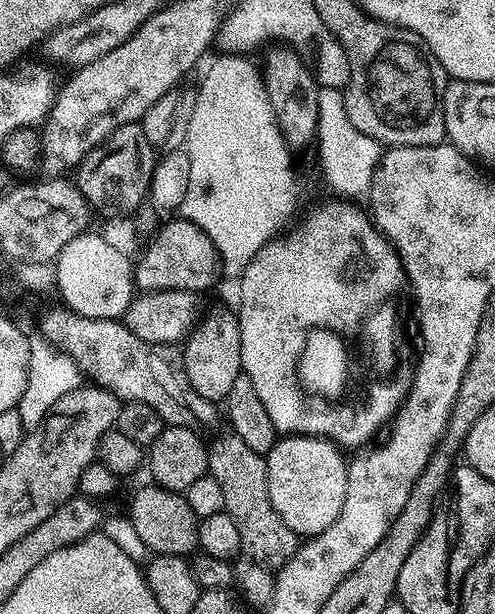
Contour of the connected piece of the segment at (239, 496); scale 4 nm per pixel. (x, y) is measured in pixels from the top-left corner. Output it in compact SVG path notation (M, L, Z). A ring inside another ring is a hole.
M235 434L227 435L218 437L213 444L210 444L207 475L218 478L218 482L222 486L222 495L226 497L224 511L230 514L230 518L234 518L234 526L238 526L238 535L242 537L241 553L264 568L279 570L295 555L302 543L301 537L297 536L294 530L290 530L290 526L286 526L286 522L282 522L278 510L274 510L274 506L270 502L267 459L261 453L250 450L250 446L246 446L246 442L242 442L242 438L238 438Z

